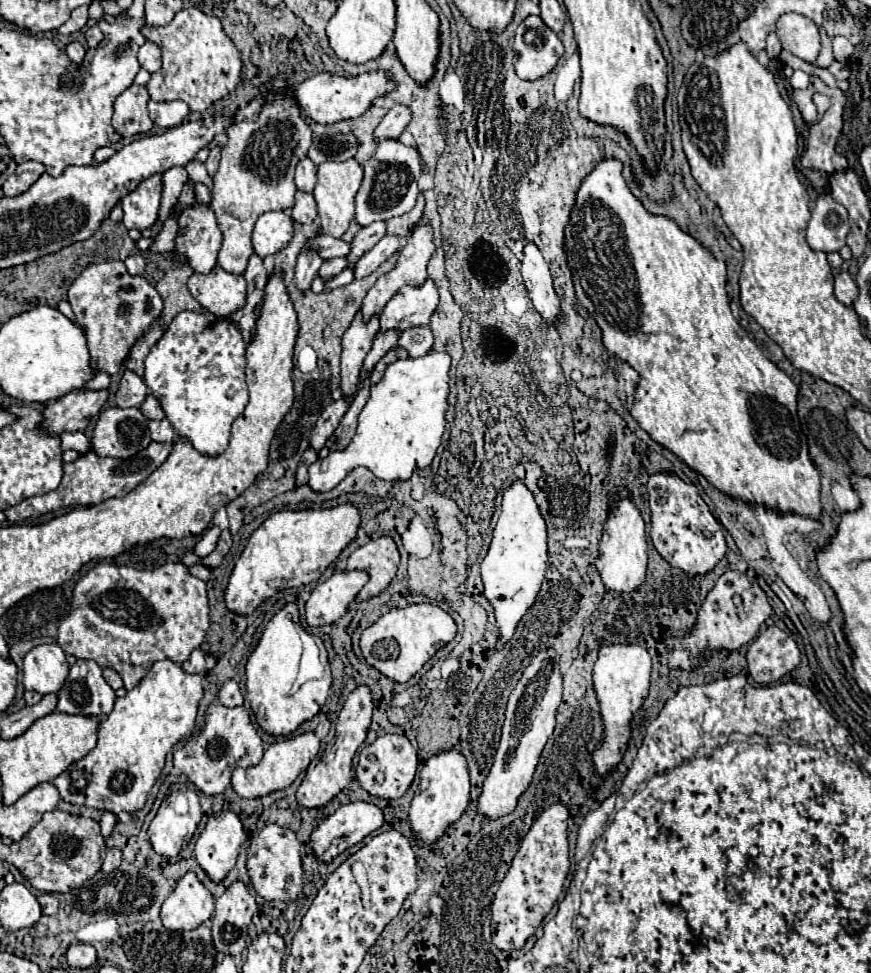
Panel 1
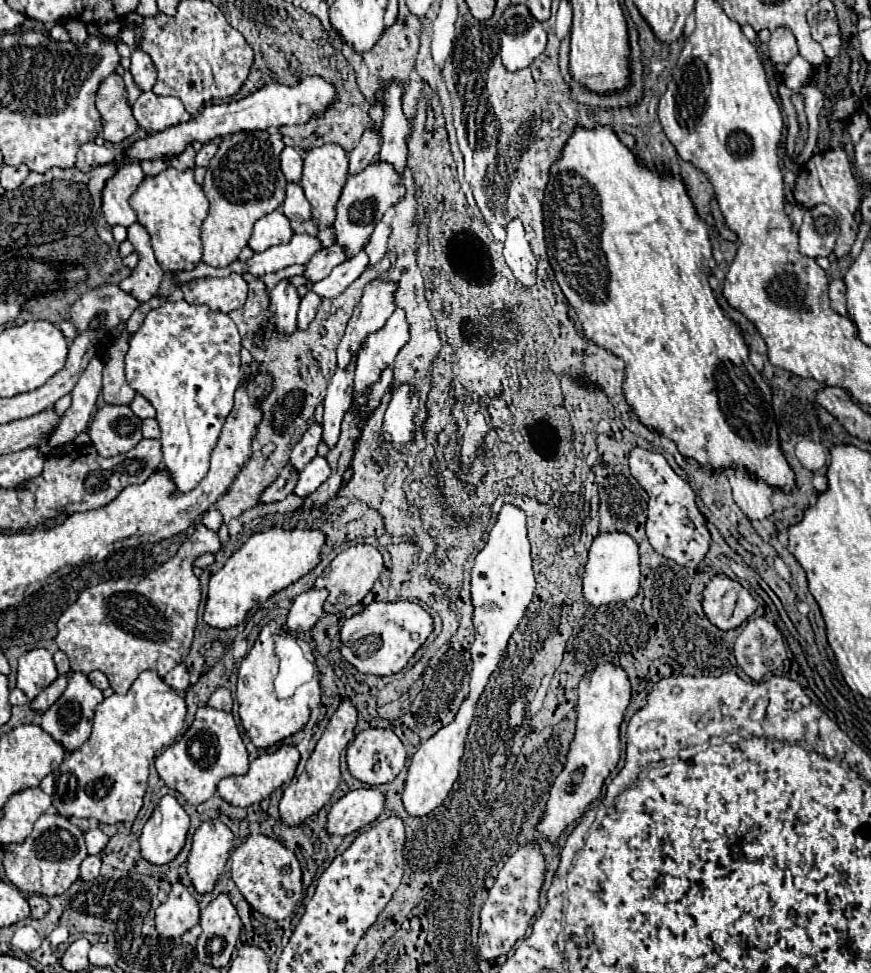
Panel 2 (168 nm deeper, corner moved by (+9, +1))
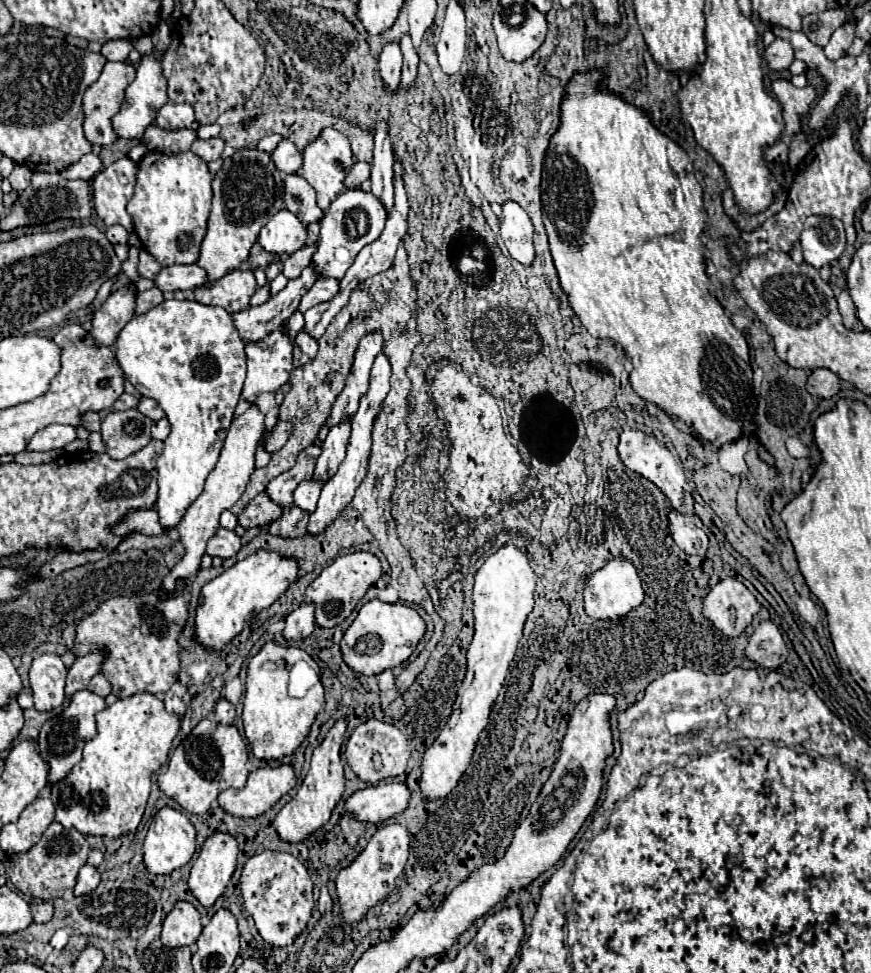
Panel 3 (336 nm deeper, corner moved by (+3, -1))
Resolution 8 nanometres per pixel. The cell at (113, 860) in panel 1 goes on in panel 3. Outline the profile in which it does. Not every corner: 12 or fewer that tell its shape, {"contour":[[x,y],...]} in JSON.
{"contour":[[83,865],[77,877],[75,895],[97,889],[101,875],[97,867]]}

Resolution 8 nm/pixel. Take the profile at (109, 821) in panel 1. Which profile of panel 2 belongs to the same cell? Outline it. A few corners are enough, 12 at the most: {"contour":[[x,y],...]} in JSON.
{"contour":[[99,827],[85,831],[87,851],[99,855],[109,837]]}

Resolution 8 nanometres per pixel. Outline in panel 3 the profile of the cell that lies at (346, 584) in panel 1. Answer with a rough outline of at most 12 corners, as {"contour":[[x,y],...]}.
{"contour":[[299,605],[285,617],[283,637],[305,639],[315,629],[315,607]]}

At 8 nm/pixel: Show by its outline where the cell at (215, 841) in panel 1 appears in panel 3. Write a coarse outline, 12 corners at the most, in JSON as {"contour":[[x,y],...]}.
{"contour":[[213,833],[187,885],[203,907],[225,891],[237,867],[237,841]]}

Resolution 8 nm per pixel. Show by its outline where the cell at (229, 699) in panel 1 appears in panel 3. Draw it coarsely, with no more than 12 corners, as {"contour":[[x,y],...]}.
{"contour":[[221,699],[213,713],[217,723],[235,723],[235,705]]}

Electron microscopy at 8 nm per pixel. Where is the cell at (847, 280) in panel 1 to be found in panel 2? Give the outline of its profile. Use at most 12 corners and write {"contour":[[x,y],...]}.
{"contour":[[841,279],[829,283],[831,307],[847,315],[845,283]]}

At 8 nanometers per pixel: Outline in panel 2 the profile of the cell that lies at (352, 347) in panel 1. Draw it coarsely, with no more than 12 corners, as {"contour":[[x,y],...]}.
{"contour":[[357,355],[335,369],[323,411],[323,441],[333,447],[353,401]]}

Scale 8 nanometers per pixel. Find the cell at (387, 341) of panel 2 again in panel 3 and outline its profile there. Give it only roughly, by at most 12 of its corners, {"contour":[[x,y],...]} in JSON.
{"contour":[[379,353],[369,391],[351,419],[339,471],[323,485],[307,533],[323,533],[367,473],[371,427],[389,393],[391,365]]}

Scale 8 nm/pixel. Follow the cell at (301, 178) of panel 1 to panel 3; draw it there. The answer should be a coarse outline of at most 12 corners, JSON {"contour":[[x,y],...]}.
{"contour":[[289,139],[271,151],[273,163],[283,173],[297,173],[303,161]]}

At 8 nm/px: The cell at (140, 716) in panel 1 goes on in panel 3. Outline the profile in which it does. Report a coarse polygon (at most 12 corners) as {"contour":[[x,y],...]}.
{"contour":[[149,693],[99,711],[51,787],[55,821],[135,833],[181,719]]}

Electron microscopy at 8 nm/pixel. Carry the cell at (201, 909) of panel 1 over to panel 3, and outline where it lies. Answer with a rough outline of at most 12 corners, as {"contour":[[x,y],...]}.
{"contour":[[179,901],[167,913],[161,941],[189,947],[201,935],[201,915]]}

